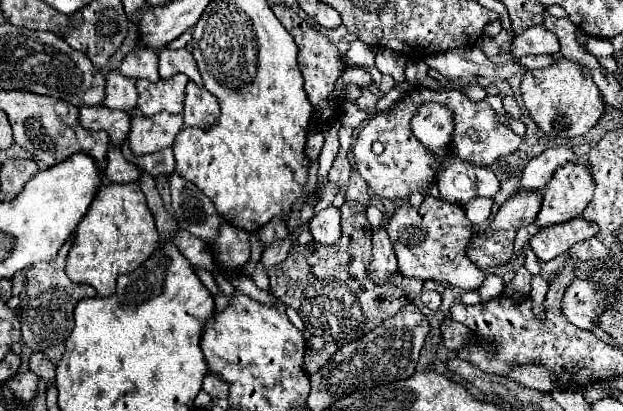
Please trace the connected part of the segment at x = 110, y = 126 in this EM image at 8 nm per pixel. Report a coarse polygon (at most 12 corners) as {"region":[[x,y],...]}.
{"region":[[103,105],[81,107],[79,123],[107,131],[121,147],[129,137],[131,115]]}

